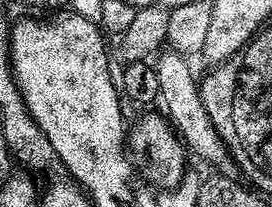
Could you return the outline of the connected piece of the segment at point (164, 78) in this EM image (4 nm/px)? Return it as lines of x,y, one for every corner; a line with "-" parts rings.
166,48
157,55
156,69
160,80
161,109
171,126
174,127
179,139
184,143
185,149
191,155
194,154
202,162
207,162
211,171
223,174
229,178
235,177
239,173
239,168
234,163
234,158
230,155
230,150
224,144
220,132
212,124
208,116
208,110
204,108
199,83
194,82
194,74
190,71
187,55
178,54
174,50

